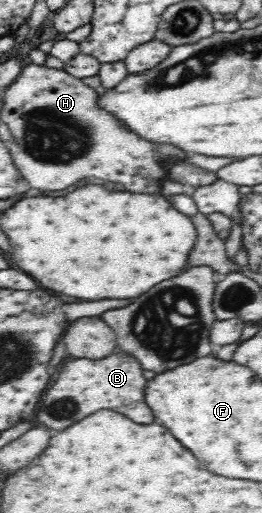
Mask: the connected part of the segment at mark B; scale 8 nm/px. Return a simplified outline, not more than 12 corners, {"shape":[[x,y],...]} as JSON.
{"shape":[[126,353],[74,359],[46,389],[36,417],[60,431],[114,409],[154,415],[146,379]]}

